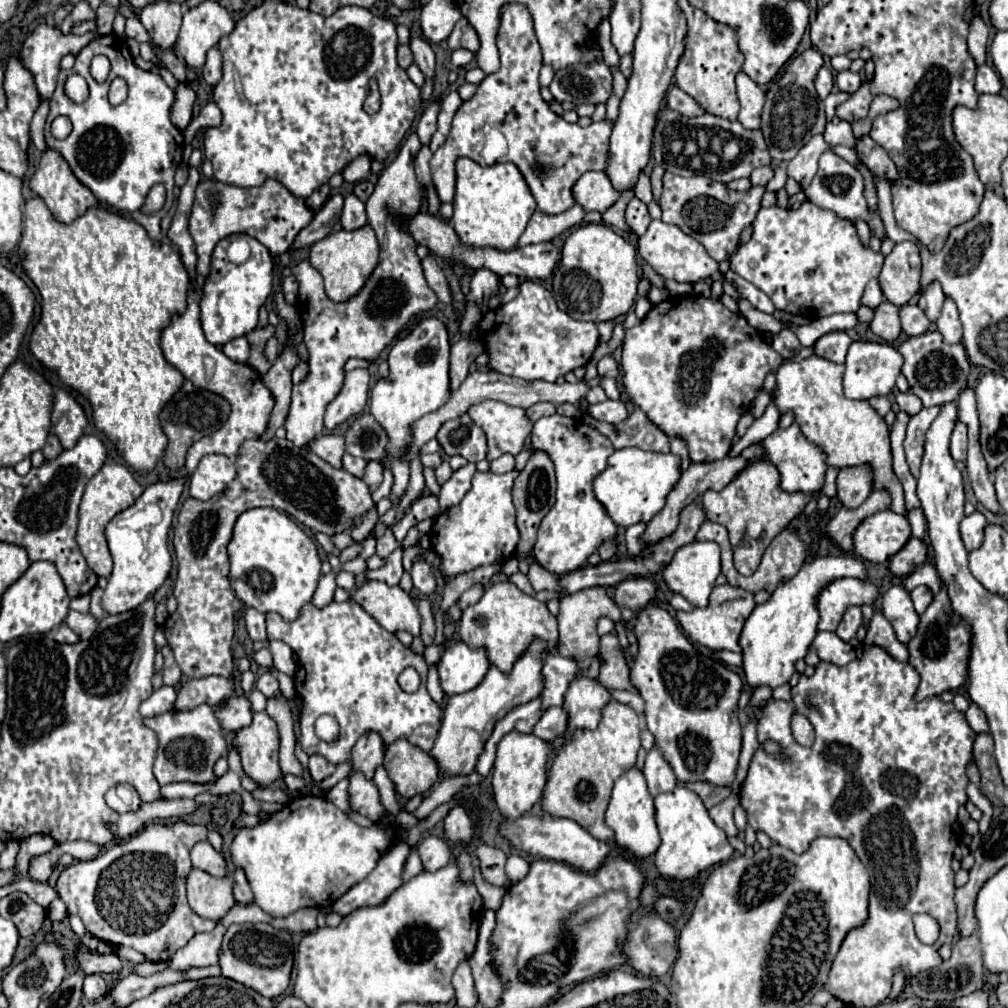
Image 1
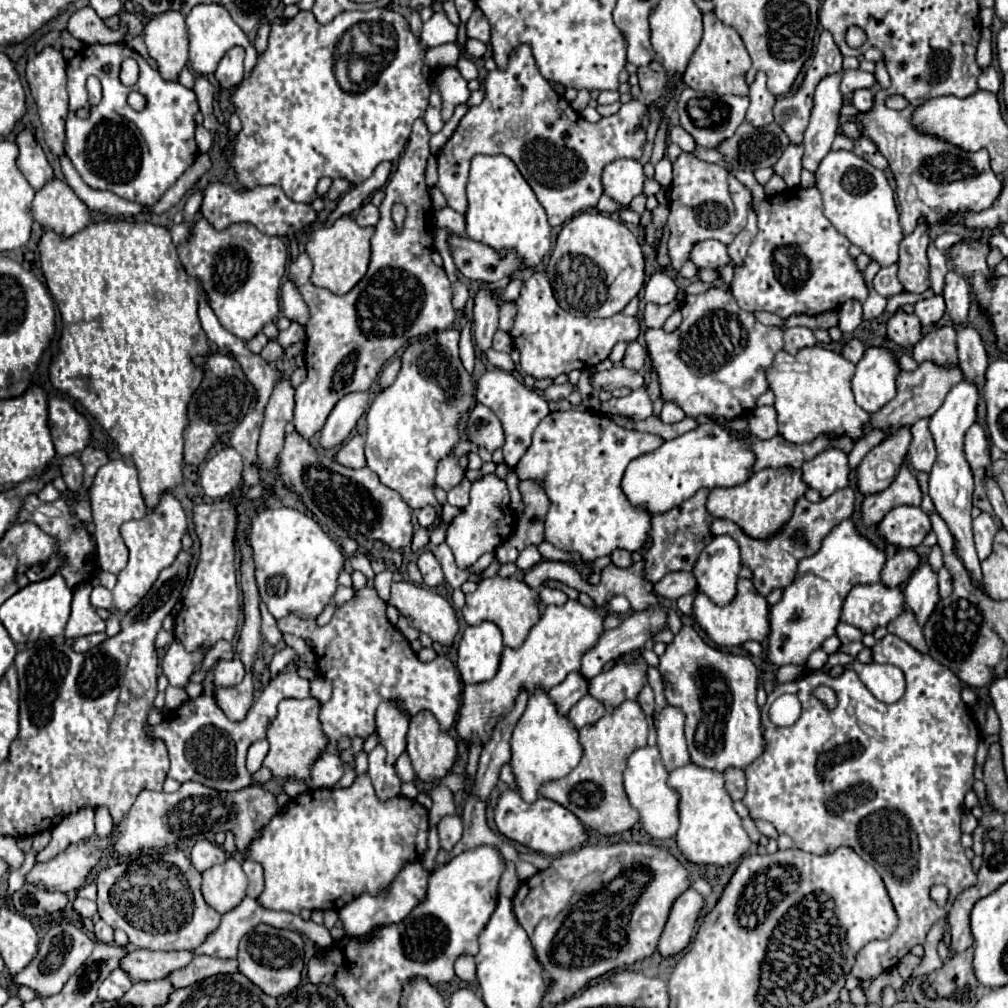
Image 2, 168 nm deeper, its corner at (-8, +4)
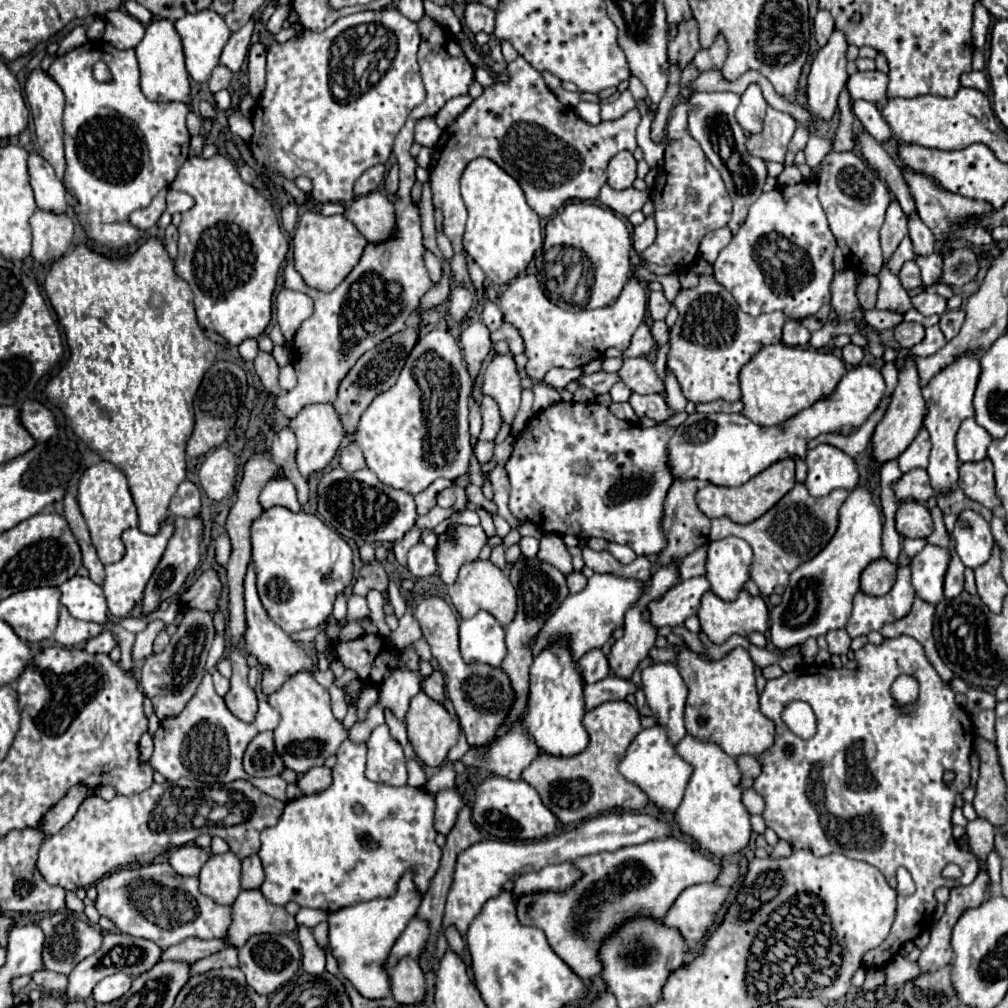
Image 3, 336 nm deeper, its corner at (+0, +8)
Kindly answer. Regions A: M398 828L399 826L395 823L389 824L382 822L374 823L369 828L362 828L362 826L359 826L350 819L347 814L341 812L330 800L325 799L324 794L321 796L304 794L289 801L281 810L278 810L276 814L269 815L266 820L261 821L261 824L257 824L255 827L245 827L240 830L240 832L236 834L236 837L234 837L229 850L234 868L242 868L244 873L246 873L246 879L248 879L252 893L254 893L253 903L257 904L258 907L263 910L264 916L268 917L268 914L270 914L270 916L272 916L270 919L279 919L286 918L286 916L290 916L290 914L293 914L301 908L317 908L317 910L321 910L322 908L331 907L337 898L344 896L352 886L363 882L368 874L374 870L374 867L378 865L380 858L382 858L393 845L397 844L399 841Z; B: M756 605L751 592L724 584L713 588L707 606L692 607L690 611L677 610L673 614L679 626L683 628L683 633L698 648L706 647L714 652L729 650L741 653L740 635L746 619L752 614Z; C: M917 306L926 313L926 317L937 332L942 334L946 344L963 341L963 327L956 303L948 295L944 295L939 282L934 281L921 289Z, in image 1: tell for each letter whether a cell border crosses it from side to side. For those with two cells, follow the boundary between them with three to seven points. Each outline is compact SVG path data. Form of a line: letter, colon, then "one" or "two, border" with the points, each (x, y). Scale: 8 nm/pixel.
A: one
B: one
C: two, border (945, 295), (939, 315), (933, 325)

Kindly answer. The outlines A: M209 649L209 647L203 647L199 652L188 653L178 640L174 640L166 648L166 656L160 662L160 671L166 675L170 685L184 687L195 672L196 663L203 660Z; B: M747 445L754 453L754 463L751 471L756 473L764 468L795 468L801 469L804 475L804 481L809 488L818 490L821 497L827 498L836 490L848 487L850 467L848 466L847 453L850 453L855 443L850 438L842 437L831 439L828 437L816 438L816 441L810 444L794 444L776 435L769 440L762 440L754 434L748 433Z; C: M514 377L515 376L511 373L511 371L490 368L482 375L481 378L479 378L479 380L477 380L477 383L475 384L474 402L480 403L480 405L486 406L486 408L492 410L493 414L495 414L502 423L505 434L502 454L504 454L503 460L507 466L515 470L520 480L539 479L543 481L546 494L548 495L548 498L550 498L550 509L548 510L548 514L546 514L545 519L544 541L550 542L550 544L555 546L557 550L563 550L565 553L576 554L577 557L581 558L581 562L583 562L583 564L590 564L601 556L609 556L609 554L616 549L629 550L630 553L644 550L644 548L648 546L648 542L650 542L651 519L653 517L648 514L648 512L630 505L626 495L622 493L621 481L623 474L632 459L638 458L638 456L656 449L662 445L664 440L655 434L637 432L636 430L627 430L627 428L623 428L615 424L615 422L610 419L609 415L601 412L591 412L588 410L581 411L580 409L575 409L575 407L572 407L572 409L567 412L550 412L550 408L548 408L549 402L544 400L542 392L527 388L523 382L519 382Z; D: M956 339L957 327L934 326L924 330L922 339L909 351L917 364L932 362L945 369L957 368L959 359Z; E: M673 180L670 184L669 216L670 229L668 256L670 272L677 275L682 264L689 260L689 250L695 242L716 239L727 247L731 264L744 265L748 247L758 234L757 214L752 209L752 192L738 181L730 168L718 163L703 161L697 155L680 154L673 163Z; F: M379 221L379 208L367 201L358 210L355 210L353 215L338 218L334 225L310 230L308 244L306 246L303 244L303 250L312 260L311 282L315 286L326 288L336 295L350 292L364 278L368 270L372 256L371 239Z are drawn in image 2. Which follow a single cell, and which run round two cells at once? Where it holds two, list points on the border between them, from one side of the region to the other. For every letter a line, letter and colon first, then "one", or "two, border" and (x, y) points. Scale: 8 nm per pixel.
A: one
B: two, border (846, 453), (839, 447), (827, 447), (809, 458), (801, 468)
C: two, border (550, 412), (537, 424), (527, 449), (514, 468)
D: one
E: two, border (751, 209), (747, 213), (745, 225), (727, 247)
F: two, border (353, 215), (352, 218), (359, 225), (371, 225), (374, 227)

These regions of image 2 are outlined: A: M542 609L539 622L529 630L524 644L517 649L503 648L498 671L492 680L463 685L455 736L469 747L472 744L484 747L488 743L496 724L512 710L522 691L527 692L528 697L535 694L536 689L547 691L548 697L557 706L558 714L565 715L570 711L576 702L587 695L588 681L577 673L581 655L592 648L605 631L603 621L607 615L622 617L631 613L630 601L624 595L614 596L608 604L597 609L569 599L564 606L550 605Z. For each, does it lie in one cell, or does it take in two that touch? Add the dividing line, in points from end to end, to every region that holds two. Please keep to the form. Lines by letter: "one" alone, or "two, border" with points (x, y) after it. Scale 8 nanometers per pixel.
A: two, border (576, 671), (571, 671), (547, 691)

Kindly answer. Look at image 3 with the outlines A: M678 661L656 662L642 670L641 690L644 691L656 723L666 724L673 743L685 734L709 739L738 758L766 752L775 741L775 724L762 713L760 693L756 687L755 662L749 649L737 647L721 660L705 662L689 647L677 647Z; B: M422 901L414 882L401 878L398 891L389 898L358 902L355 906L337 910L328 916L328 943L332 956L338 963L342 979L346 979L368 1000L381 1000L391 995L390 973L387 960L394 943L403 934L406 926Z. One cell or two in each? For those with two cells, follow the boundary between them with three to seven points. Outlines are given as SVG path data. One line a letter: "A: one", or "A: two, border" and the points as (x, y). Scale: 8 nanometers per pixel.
A: two, border (676, 662), (681, 678), (688, 690), (684, 702), (683, 718), (686, 732)
B: one

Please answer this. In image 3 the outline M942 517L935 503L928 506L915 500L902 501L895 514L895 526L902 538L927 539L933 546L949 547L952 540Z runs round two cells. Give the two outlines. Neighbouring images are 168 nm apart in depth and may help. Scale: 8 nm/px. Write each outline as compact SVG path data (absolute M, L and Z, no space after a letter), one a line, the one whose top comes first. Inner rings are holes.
M915 500L899 503L895 526L902 538L927 539L933 534L935 526L929 509L928 504Z
M935 503L930 506L929 511L934 521L935 529L933 534L927 538L927 543L933 544L933 546L949 547L952 546L951 537L948 535L946 528L944 527L943 522L943 512L940 511Z

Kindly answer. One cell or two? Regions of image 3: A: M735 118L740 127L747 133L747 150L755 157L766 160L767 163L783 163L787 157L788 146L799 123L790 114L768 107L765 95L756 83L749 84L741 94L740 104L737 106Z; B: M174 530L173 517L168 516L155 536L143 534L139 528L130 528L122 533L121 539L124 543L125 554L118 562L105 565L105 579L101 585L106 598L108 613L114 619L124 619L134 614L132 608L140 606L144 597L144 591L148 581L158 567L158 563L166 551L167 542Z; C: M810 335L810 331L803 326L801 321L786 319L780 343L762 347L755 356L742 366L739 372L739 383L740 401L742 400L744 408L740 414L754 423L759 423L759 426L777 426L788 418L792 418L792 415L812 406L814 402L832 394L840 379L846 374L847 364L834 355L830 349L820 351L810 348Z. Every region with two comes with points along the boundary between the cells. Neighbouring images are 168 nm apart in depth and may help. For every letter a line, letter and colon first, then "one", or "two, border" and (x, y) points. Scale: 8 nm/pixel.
A: two, border (769, 107), (763, 117), (762, 128), (756, 133), (747, 135)
B: one
C: two, border (780, 341), (787, 345), (808, 346)

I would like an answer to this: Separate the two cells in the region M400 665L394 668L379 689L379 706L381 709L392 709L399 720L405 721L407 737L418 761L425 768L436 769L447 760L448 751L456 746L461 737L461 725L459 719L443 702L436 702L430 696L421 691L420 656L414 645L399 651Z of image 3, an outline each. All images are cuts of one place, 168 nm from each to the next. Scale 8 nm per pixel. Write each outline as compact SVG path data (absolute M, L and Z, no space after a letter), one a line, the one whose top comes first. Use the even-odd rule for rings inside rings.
M414 645L399 651L399 658L400 665L378 686L379 706L392 709L399 720L405 721L410 700L421 691L421 658Z
M423 691L418 692L409 703L409 709L405 716L407 737L418 761L425 768L436 769L447 760L448 751L456 746L461 737L461 725L459 719L443 702L436 702Z

